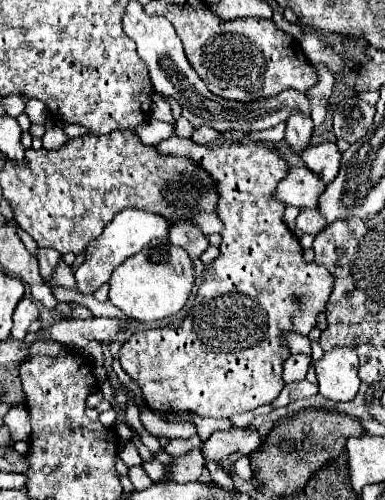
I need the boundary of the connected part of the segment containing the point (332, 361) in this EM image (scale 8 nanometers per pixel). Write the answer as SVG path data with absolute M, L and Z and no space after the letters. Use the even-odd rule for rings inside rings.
M333 348L333 352L325 352L323 358L315 362L319 394L337 402L353 400L361 384L357 368L357 352L349 348Z

